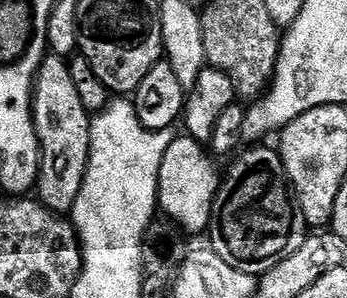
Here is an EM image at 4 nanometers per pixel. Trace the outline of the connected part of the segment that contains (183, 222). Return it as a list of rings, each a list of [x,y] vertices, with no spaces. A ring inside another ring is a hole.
[[[177,137],[162,157],[162,169],[158,177],[160,194],[158,207],[169,220],[185,232],[209,230],[212,222],[212,206],[220,189],[221,176],[216,176],[213,156],[195,139]]]

